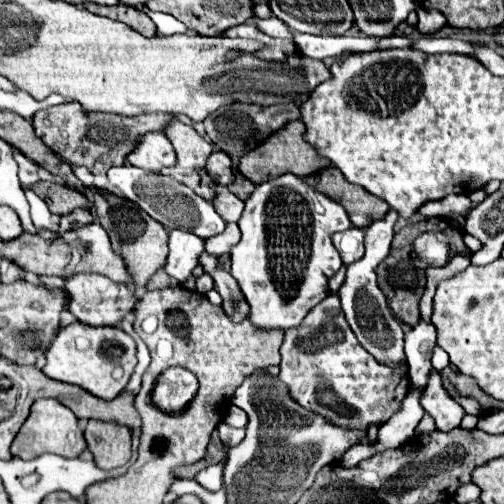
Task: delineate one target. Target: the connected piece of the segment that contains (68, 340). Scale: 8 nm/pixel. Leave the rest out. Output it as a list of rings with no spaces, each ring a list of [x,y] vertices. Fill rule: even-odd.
[[[74,322],[62,328],[54,338],[46,352],[46,366],[42,372],[52,380],[80,386],[96,398],[112,400],[124,390],[136,364],[136,342],[124,330],[116,326],[88,326]]]

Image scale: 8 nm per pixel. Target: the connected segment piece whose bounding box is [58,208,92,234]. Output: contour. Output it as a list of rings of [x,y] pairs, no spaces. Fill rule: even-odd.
[[[78,208],[74,212],[70,212],[68,216],[62,216],[60,218],[60,234],[64,234],[66,230],[74,230],[74,228],[80,228],[84,224],[90,224],[92,222],[92,212],[86,210],[86,208]]]

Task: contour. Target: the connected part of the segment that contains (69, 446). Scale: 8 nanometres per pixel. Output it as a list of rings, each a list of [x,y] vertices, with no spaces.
[[[42,398],[32,404],[28,420],[22,424],[20,432],[16,434],[12,442],[12,456],[30,460],[40,454],[50,452],[50,454],[58,454],[64,458],[76,458],[84,448],[86,448],[86,440],[84,440],[82,430],[78,428],[78,418],[74,416],[74,412],[66,408],[64,404],[60,404],[58,400]]]

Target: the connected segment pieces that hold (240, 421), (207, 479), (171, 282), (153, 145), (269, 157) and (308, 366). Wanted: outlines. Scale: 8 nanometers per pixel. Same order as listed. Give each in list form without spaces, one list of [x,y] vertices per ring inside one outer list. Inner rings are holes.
[[[230,406],[228,408],[228,412],[226,412],[226,422],[230,424],[230,426],[234,426],[234,428],[244,428],[246,426],[246,416],[244,416],[244,412],[240,412],[240,408],[236,408],[236,406]]]
[[[224,462],[214,464],[214,466],[208,466],[206,470],[198,472],[194,480],[196,480],[200,486],[204,486],[206,490],[216,492],[216,490],[220,490],[220,488],[222,488],[222,476],[220,476],[220,472],[222,472],[222,470],[224,470]]]
[[[158,270],[146,284],[148,290],[160,290],[160,288],[168,288],[168,286],[178,286],[178,280],[170,278],[164,270]]]
[[[148,132],[126,156],[126,162],[150,172],[160,172],[160,168],[176,164],[176,154],[170,140],[162,132]]]
[[[292,120],[278,132],[270,134],[262,144],[258,144],[254,150],[248,150],[238,164],[238,172],[246,176],[250,182],[260,184],[264,180],[272,180],[284,172],[294,172],[300,178],[310,176],[310,172],[316,172],[320,168],[326,168],[330,162],[320,156],[306,140],[304,140],[304,122],[302,120]]]
[[[328,294],[300,326],[284,334],[280,348],[280,380],[284,380],[304,408],[312,408],[336,420],[342,428],[368,428],[370,424],[384,424],[402,404],[408,394],[408,368],[388,368],[376,364],[376,358],[360,348],[356,336],[348,328],[340,308],[338,294]]]

